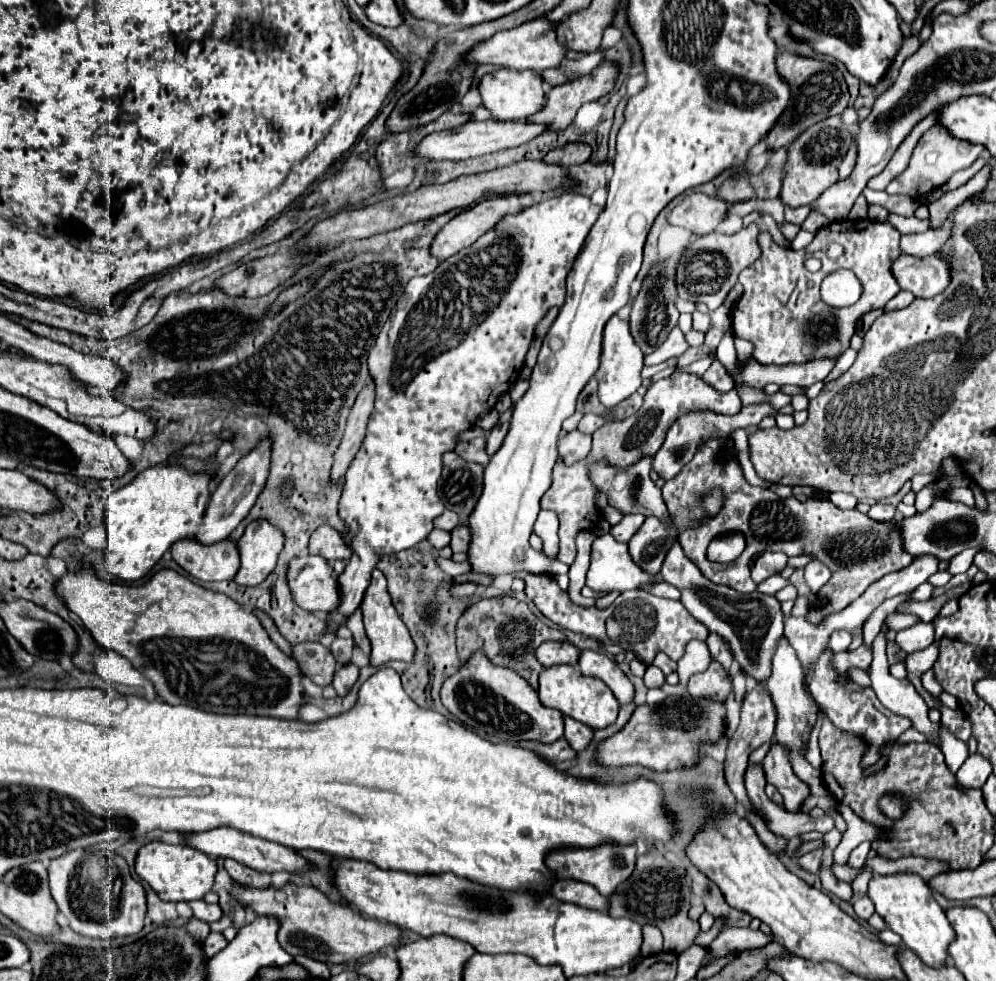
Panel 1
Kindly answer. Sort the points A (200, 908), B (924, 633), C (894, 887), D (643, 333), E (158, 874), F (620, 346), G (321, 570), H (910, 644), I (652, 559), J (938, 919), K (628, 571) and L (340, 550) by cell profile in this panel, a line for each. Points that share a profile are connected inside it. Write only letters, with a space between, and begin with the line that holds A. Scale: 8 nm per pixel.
A
B H
C J
D
E
F
G
I
K
L

